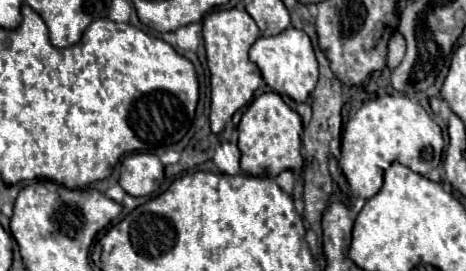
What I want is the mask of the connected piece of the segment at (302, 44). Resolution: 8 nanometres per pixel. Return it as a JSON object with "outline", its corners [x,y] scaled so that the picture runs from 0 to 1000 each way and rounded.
{"outline":[[[627,96],[597,133],[558,133],[536,177],[536,221],[558,251],[567,303],[588,339],[601,354],[622,354],[631,376],[657,376],[682,303],[682,229],[665,133],[652,111],[635,111]]]}

